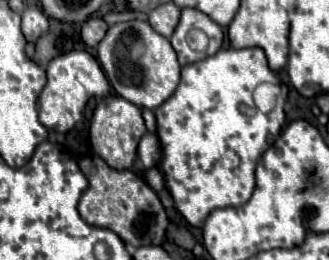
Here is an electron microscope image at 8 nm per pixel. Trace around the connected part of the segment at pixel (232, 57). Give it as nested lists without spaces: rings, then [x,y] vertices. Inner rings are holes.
[[[225,48],[225,50],[219,50],[215,56],[209,56],[205,60],[199,60],[199,62],[193,62],[189,66],[183,66],[181,68],[181,82],[177,86],[177,90],[173,92],[173,96],[169,100],[165,100],[165,104],[157,106],[155,108],[155,118],[157,118],[157,138],[161,142],[161,160],[159,160],[159,166],[161,166],[161,172],[165,176],[165,186],[169,188],[173,200],[175,200],[175,206],[177,210],[181,212],[181,216],[195,228],[201,228],[205,218],[217,210],[217,208],[227,208],[227,206],[241,206],[245,204],[251,194],[253,194],[253,188],[255,188],[255,166],[261,158],[261,154],[265,152],[265,148],[269,148],[273,144],[273,140],[279,136],[279,130],[285,122],[285,112],[283,112],[283,106],[285,106],[285,98],[287,98],[287,86],[283,86],[277,78],[277,74],[273,70],[269,70],[267,66],[267,58],[265,58],[265,52],[261,48],[243,48],[243,50],[237,50],[237,48]],[[261,82],[271,82],[271,84],[279,84],[281,86],[281,94],[277,98],[277,106],[269,112],[269,114],[263,114],[257,110],[255,102],[253,102],[253,90],[257,84]]]

